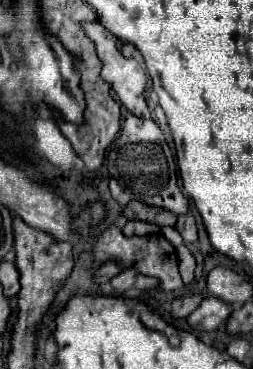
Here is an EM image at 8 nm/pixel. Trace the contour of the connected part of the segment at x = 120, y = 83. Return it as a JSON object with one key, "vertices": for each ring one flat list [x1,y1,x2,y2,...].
{"vertices":[[98,20,84,24,84,32,86,32,86,36,88,36,88,38,94,42,94,46,96,46,96,54,98,54,98,58,100,58,100,62,102,62,102,70,100,70,102,80,106,80,106,82,110,84,110,88,118,94,120,102,122,102,130,112,134,112,136,116,144,116,144,114,146,114,146,100,144,100,146,74,144,74,144,70,140,68,140,64,138,64,134,58,128,60,128,58,124,58,124,56,120,54,120,50,116,48,116,38,114,38]]}

